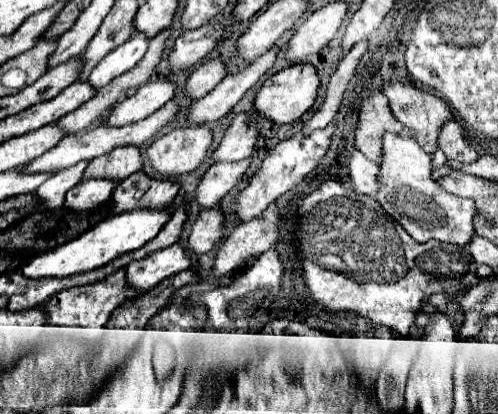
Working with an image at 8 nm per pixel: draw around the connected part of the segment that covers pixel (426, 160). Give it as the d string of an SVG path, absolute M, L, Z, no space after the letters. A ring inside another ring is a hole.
M396 133L382 135L382 161L378 173L378 197L382 209L396 219L412 239L426 243L430 239L454 245L468 245L474 237L474 203L472 199L454 197L430 179L430 155L416 147L414 139L404 139Z

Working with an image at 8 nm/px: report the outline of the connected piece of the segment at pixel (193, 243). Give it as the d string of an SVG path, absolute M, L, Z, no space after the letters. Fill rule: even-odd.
M204 209L192 225L192 235L188 237L188 249L194 253L210 251L222 237L222 211L220 209Z

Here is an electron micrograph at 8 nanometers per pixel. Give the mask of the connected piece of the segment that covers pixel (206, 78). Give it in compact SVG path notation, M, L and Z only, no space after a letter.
M210 59L210 61L202 63L186 79L186 87L184 87L186 97L190 97L190 99L204 97L208 91L212 91L222 81L224 75L226 75L226 71L224 71L222 59Z

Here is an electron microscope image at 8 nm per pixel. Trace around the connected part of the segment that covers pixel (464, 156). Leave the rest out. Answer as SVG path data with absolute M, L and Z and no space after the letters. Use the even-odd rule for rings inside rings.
M454 119L444 123L444 127L440 129L438 149L444 151L446 159L454 159L454 161L462 161L462 163L472 163L474 159L478 159L482 155L482 151L476 145L468 143L466 131Z

